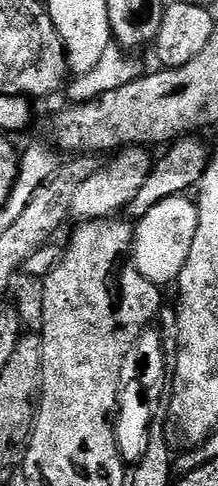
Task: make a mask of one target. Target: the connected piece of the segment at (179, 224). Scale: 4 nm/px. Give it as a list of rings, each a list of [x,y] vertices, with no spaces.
[[[188,196],[170,197],[154,204],[150,212],[134,226],[131,261],[137,272],[157,286],[167,287],[167,282],[175,283],[190,256],[194,236],[198,233],[198,208]]]

